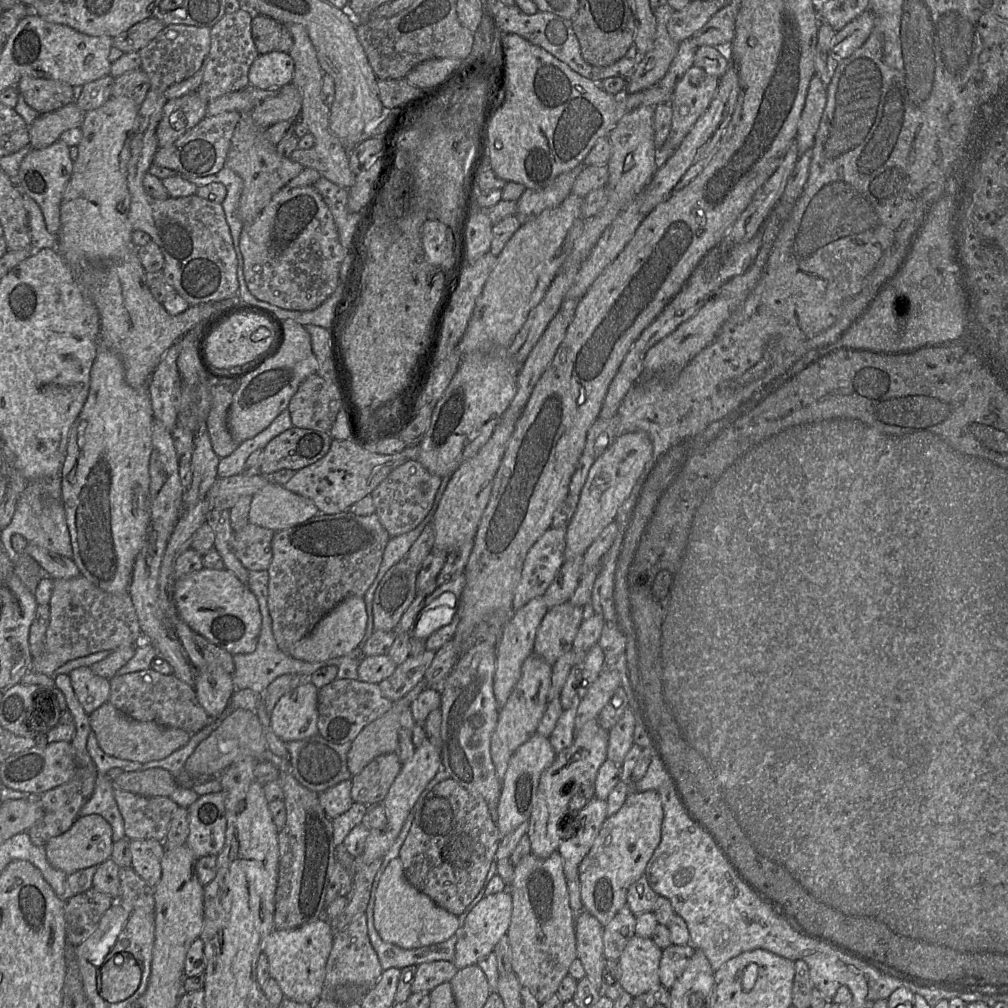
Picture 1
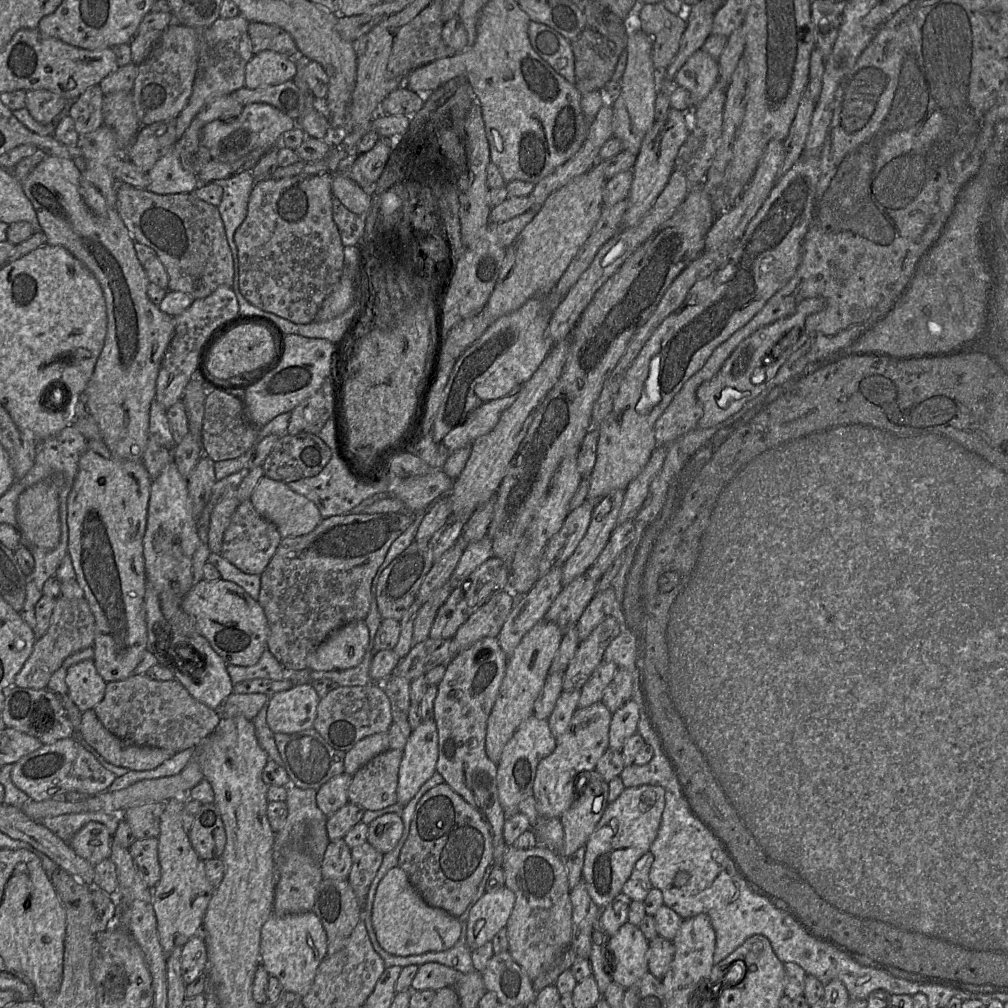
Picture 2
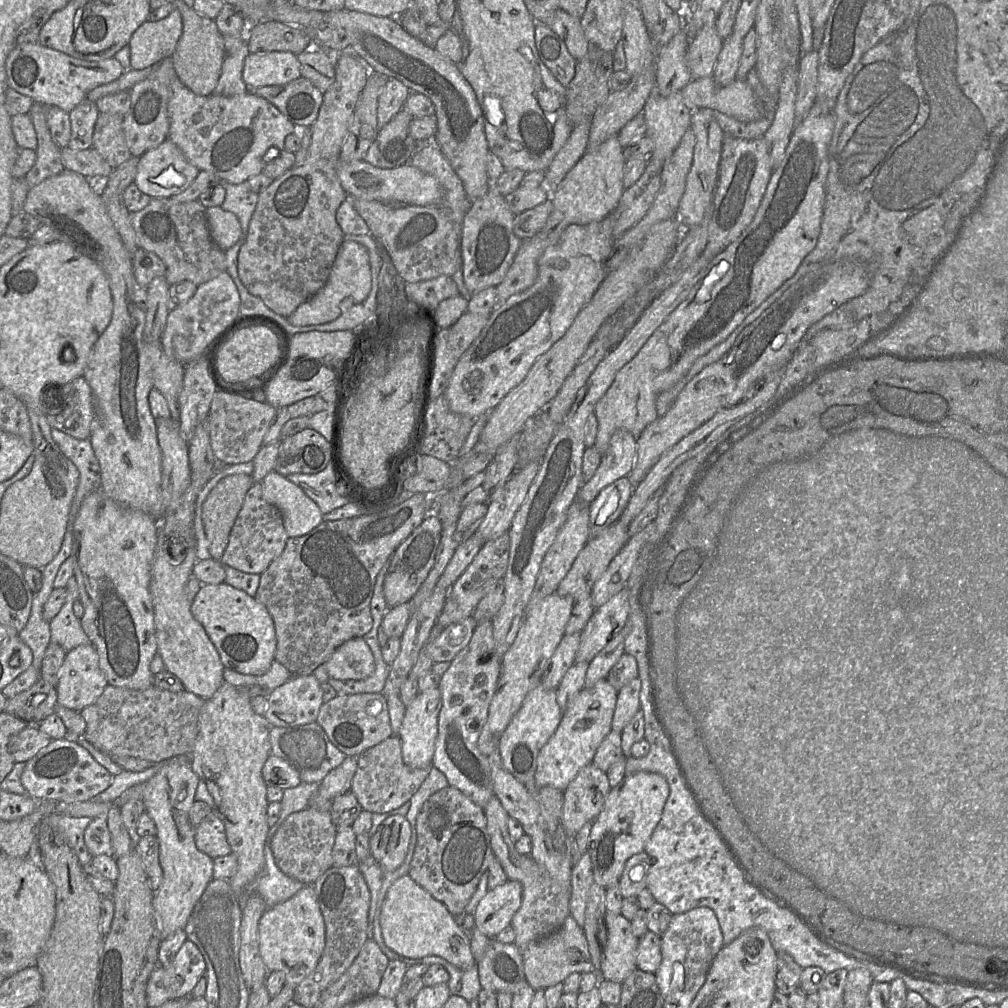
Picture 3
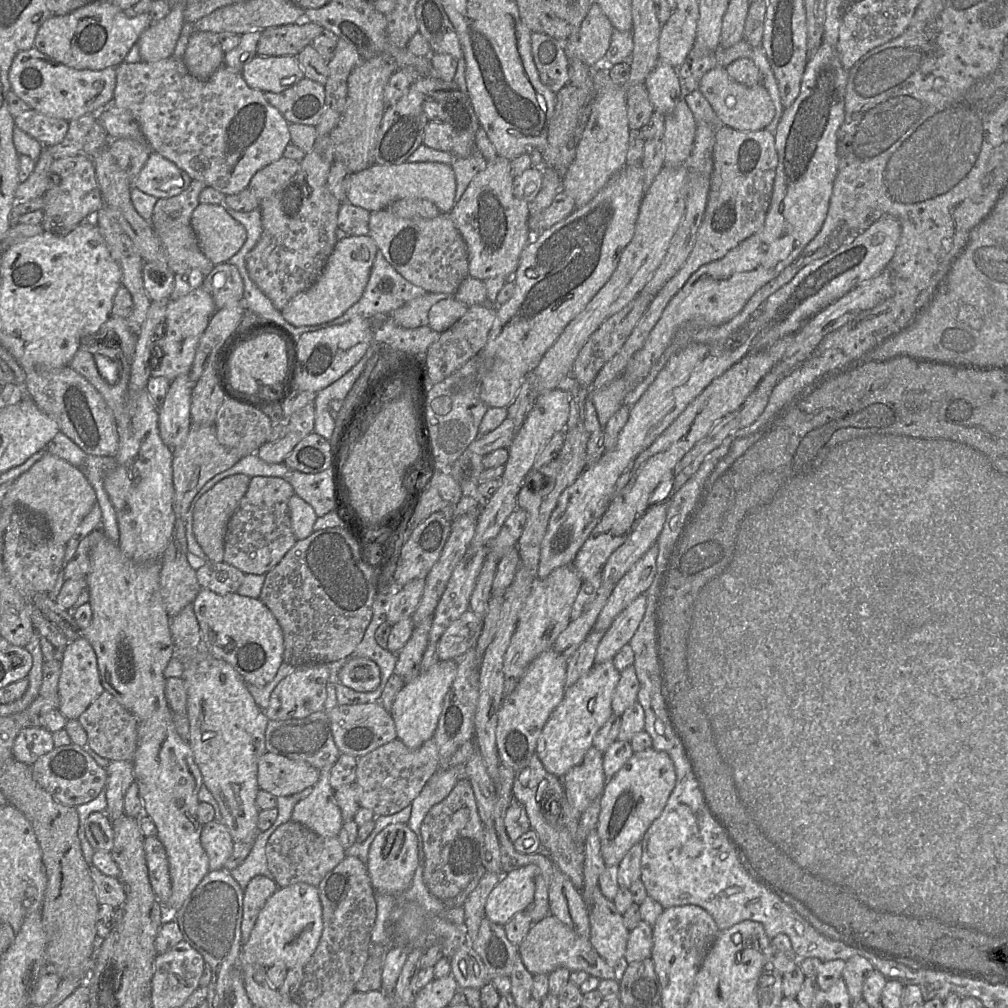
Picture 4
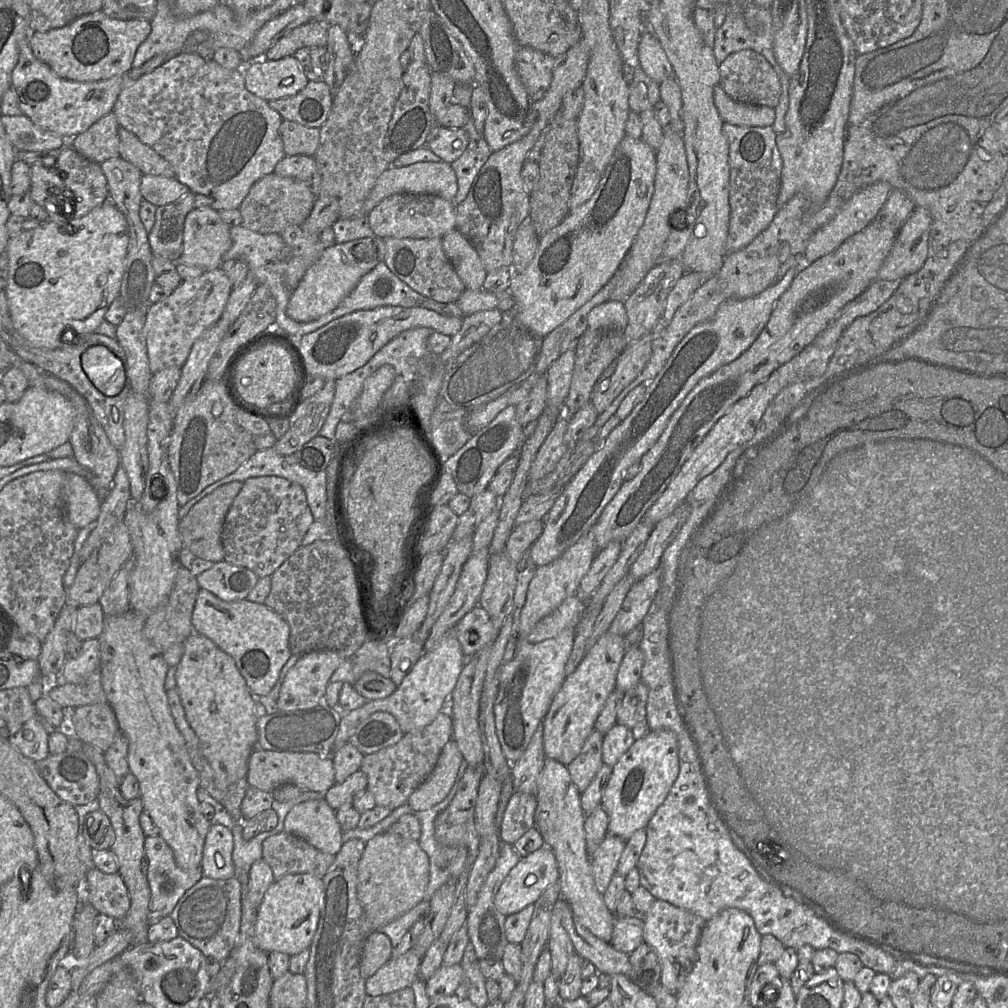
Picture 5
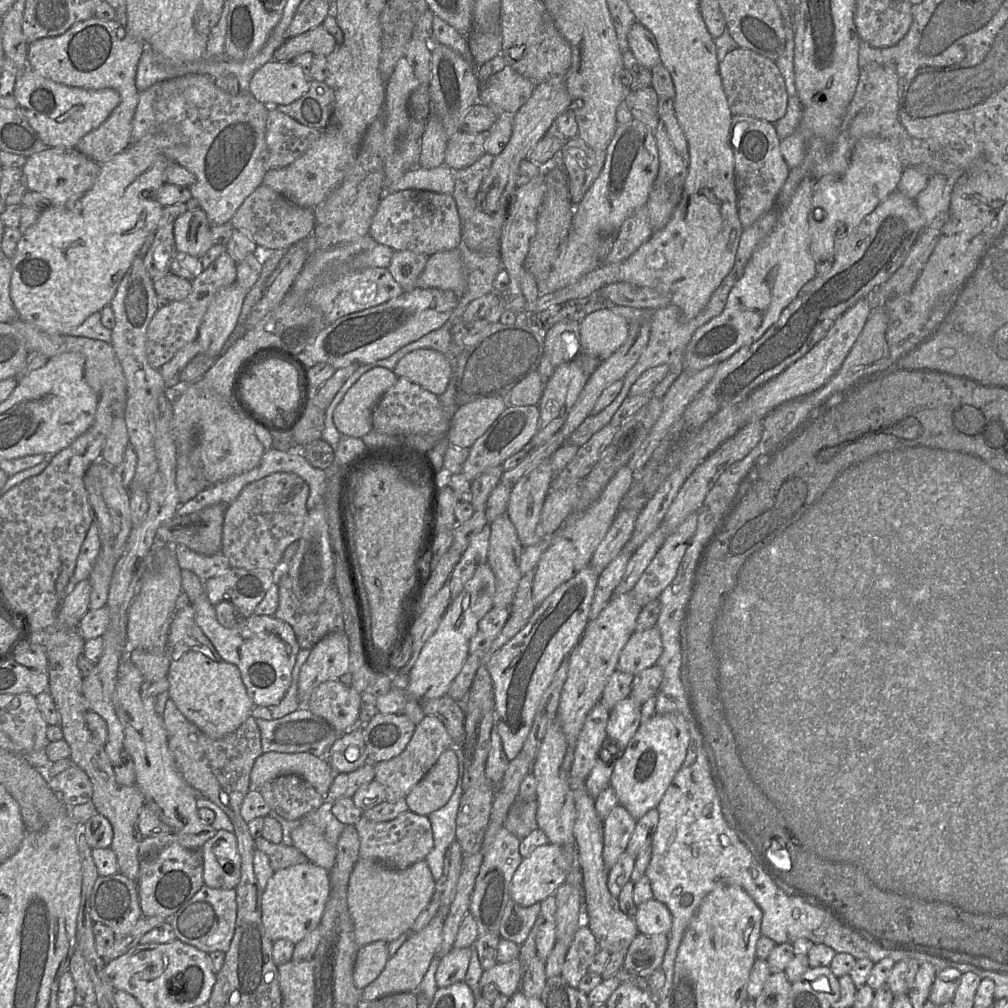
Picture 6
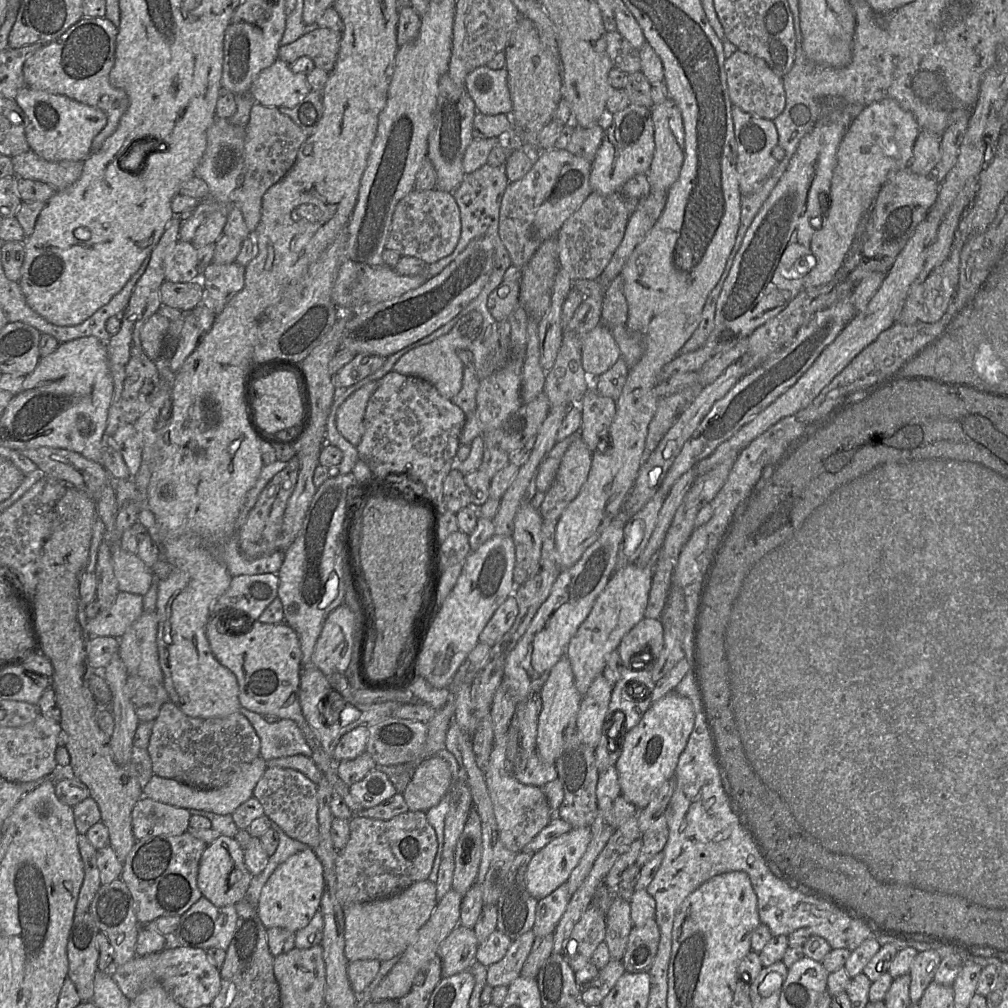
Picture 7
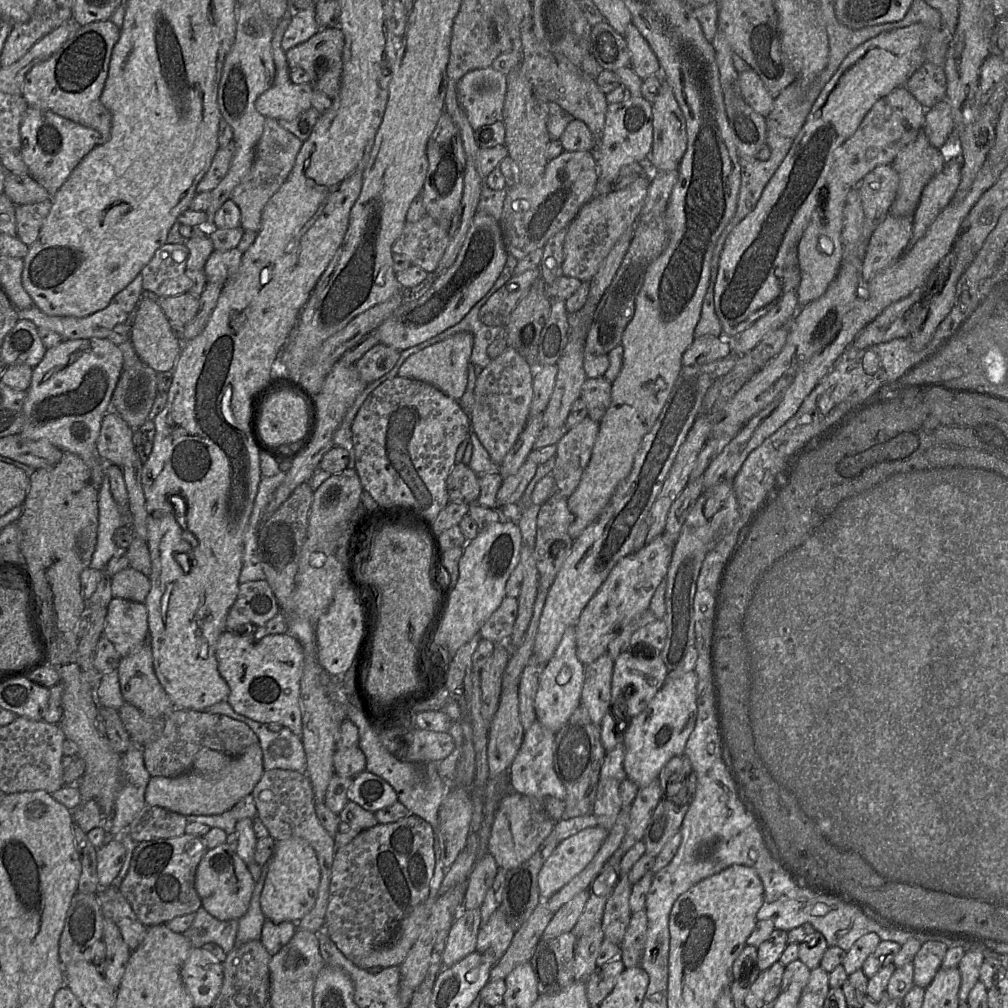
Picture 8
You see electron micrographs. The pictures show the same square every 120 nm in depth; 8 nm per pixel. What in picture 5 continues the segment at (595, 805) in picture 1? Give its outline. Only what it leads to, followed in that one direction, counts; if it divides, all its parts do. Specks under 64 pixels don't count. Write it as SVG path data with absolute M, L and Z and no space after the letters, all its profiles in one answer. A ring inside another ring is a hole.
M594 729L578 755L568 766L572 781L582 794L602 767L604 735Z

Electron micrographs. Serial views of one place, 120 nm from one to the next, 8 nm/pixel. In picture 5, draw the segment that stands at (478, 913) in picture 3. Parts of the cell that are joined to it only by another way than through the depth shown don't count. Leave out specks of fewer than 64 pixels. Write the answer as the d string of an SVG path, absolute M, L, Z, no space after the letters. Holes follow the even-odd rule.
M544 845L528 856L522 857L511 869L495 895L495 906L505 916L517 913L528 905L534 905L550 885L559 882L559 877L556 856L550 847Z

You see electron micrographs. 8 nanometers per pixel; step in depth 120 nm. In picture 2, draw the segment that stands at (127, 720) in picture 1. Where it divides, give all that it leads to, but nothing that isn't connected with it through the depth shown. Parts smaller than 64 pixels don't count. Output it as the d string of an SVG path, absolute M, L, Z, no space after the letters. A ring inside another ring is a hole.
M94 709L82 713L79 733L106 761L130 771L155 769L174 755L165 749L121 740L103 726Z

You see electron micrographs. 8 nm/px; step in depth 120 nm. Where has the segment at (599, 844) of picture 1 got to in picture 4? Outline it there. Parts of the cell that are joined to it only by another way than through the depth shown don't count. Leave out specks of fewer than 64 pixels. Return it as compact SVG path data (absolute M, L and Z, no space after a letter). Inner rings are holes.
M648 748L634 752L619 772L610 779L601 797L601 812L596 830L606 866L619 865L627 852L641 842L661 815L676 785L676 771L670 756Z

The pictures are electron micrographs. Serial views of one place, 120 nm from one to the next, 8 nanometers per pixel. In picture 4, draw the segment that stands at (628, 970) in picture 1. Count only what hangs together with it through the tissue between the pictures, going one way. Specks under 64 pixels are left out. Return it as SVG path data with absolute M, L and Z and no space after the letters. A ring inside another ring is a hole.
M599 885L593 889L591 898L586 898L584 887L581 892L588 907L590 942L608 965L620 969L630 932L623 923L623 915L602 894Z

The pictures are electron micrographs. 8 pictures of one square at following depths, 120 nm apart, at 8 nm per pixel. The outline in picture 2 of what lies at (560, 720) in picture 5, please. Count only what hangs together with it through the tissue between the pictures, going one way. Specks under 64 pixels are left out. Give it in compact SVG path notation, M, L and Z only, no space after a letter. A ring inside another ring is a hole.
M602 701L586 708L578 708L563 735L557 738L557 747L548 757L540 761L537 766L533 790L536 807L544 817L558 817L572 807L574 792L580 790L581 782L586 782L580 777L575 788L575 779L583 771L595 770L598 760L609 748L609 731L612 713Z

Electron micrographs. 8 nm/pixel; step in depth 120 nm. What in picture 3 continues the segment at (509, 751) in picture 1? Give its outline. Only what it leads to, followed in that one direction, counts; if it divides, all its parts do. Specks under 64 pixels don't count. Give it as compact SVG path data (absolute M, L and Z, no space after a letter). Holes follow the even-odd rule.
M555 592L527 607L518 634L516 635L508 651L502 657L502 674L499 679L497 690L489 707L487 722L484 725L478 739L478 748L484 755L489 756L496 750L500 741L500 736L508 727L513 717L520 710L527 694L536 686L541 684L542 676L548 665L548 662L554 654L563 635L565 634L565 628L568 623L573 605L574 601L572 598L561 596Z

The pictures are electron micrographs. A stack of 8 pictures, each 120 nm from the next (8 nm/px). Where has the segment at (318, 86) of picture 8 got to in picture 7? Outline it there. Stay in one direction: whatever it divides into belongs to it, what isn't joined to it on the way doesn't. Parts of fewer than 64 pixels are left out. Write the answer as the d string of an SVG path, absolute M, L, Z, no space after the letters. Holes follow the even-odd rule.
M318 27L285 46L279 47L278 59L293 64L298 58L308 56L316 67L330 73L336 64L342 32Z

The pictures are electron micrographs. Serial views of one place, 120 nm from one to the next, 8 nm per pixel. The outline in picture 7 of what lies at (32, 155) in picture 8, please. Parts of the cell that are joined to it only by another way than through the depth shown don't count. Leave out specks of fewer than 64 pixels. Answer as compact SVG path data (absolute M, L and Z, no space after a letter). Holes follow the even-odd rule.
M26 85L15 100L26 116L25 134L30 150L47 161L84 161L91 152L93 139L107 123L105 112L99 108Z

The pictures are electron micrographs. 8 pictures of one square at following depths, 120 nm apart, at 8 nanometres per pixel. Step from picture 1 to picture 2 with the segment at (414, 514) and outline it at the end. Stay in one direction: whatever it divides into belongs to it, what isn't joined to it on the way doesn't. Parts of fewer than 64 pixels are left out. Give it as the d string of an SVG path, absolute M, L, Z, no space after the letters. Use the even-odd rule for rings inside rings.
M431 468L425 475L394 482L386 492L392 492L409 511L416 513L424 510L439 495L449 493L453 483L443 469Z

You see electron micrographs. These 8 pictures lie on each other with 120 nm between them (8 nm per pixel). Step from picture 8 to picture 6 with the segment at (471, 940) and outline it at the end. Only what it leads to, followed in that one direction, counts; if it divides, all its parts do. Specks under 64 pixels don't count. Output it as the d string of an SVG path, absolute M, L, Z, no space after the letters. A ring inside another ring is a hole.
M472 947L453 948L440 958L435 981L438 988L464 981L470 963Z

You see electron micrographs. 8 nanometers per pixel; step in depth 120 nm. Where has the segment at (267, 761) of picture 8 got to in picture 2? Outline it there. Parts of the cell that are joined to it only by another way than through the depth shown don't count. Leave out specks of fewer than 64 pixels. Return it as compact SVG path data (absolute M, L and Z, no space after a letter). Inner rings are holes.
M315 728L296 733L275 733L274 739L291 784L297 787L318 790L331 778L345 773L346 752L333 748Z

